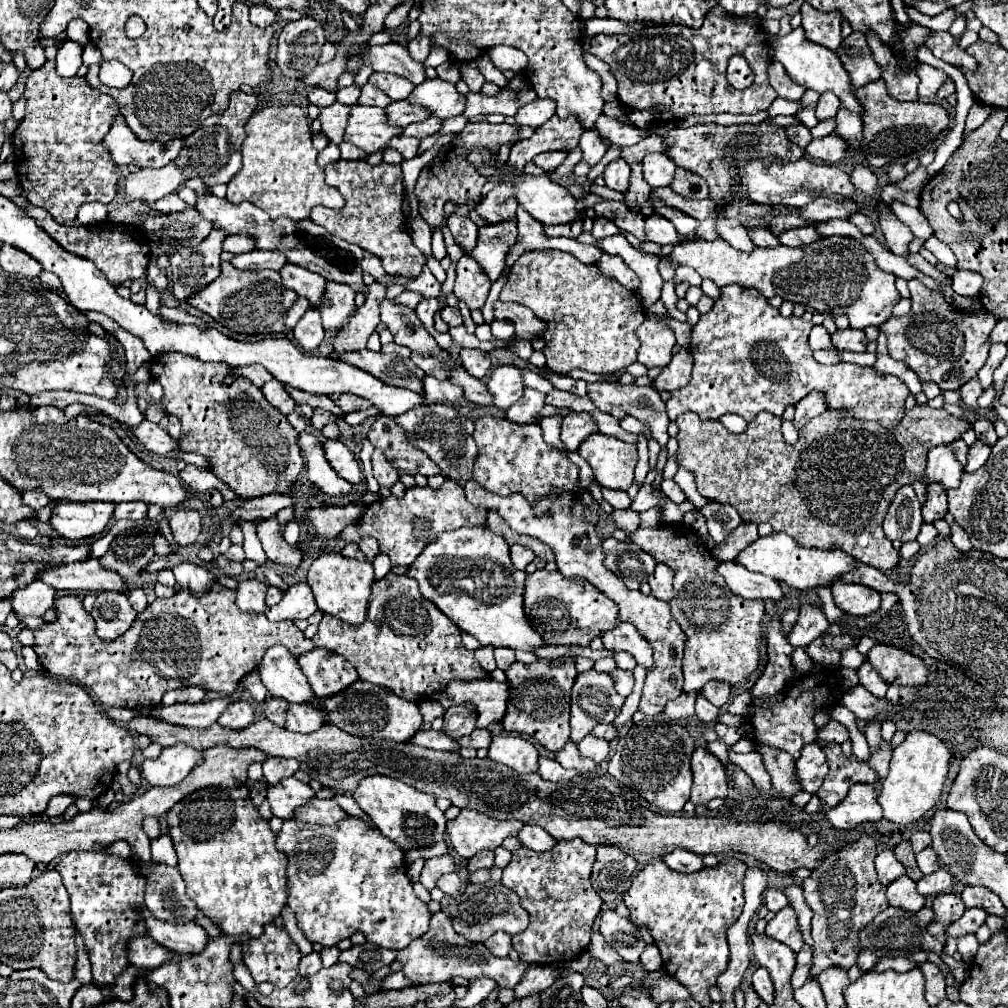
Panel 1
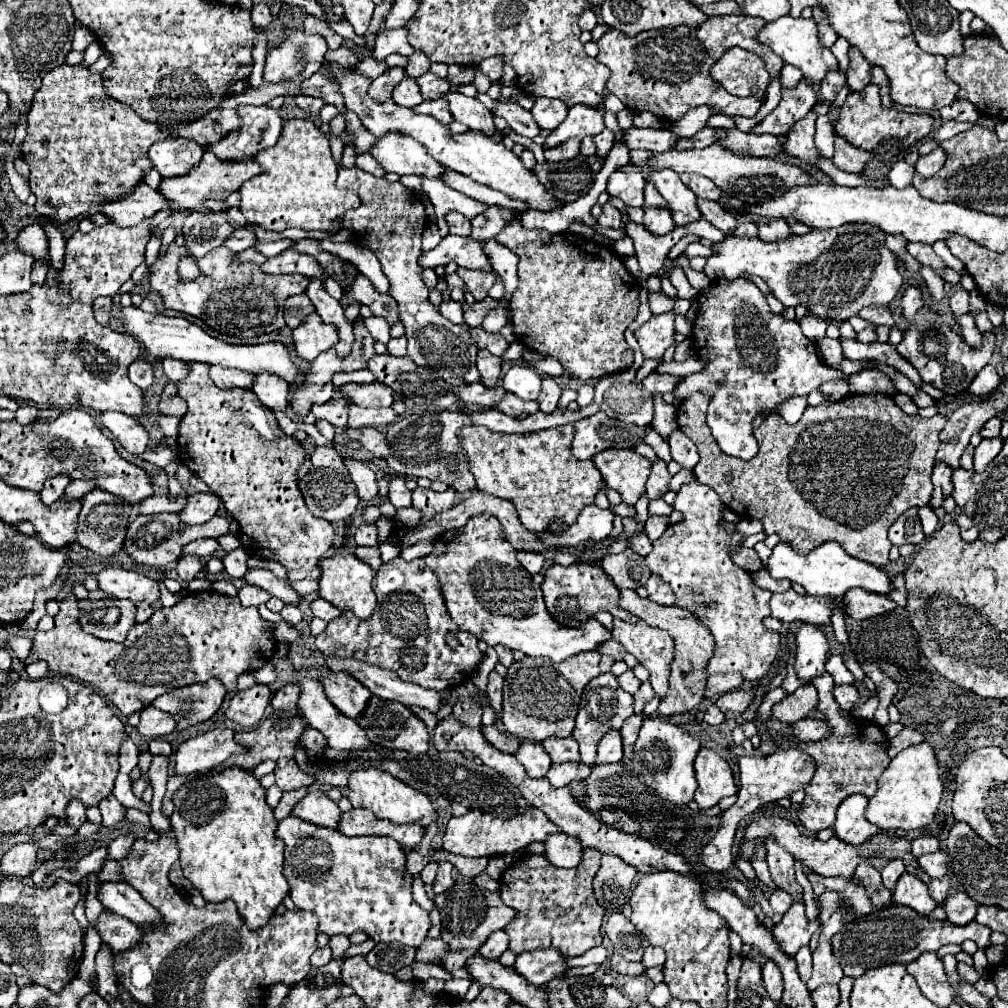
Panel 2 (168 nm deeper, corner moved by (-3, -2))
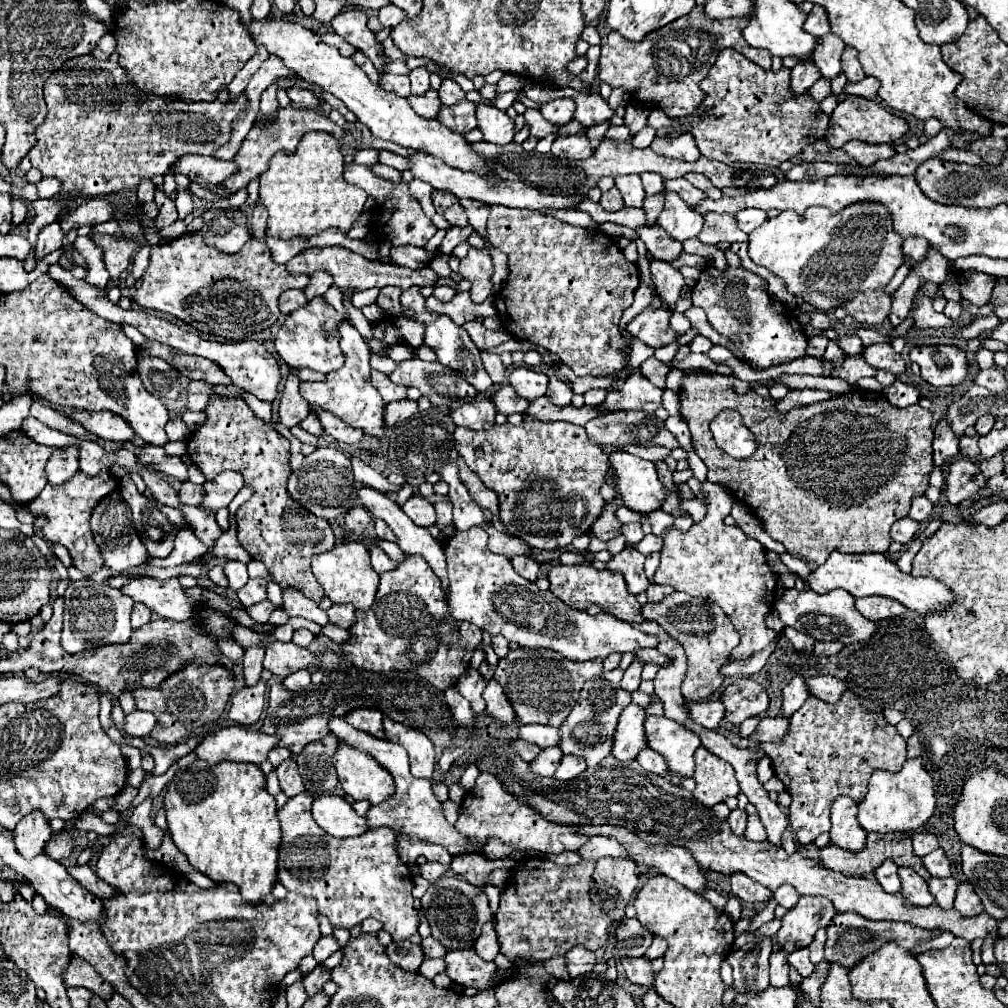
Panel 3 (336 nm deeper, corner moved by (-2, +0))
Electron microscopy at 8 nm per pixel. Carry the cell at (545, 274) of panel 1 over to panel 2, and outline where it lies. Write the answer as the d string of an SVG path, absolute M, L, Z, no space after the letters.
M511 218L495 240L519 256L519 286L509 304L517 342L543 356L557 358L579 380L597 380L633 364L633 350L625 342L625 330L637 318L641 284L627 272L619 254L605 244L571 232L553 234L549 242L543 242L539 230L521 228L519 218Z

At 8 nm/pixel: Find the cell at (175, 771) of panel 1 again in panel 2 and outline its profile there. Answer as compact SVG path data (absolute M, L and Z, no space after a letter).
M215 728L195 738L185 740L177 748L175 774L187 776L193 772L205 772L221 766L231 754L243 754L247 748L235 740L235 732L229 728Z

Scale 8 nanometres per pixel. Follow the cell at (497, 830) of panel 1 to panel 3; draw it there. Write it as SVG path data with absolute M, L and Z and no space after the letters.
M482 772L476 780L476 786L466 794L460 816L454 824L462 836L468 840L474 840L474 844L486 844L490 838L502 840L506 846L512 846L516 850L536 850L536 852L548 852L548 854L562 854L562 852L576 852L584 842L586 836L578 834L570 826L562 824L550 824L546 818L542 818L534 808L518 802L510 792L504 790L504 786L498 782L496 776L490 776L490 772Z

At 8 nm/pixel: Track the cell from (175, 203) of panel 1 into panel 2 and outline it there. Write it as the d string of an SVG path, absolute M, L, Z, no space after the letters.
M139 182L139 186L135 186L135 190L131 194L127 194L125 198L107 202L101 206L101 214L105 214L109 218L109 222L127 228L127 226L137 226L141 220L151 218L153 214L157 214L167 202L159 190L149 188L147 184Z

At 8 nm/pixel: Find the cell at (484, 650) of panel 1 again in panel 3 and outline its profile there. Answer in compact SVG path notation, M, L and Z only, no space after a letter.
M496 678L486 682L486 690L484 690L484 700L486 700L486 712L494 718L498 718L504 724L512 724L516 722L516 714L514 708L510 706L510 702L506 700L502 686L498 684Z

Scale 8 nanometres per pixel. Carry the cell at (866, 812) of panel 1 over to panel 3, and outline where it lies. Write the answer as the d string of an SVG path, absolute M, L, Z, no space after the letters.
M838 796L832 802L830 842L852 852L858 852L866 844L866 830L860 828L856 812L858 804L848 796Z

